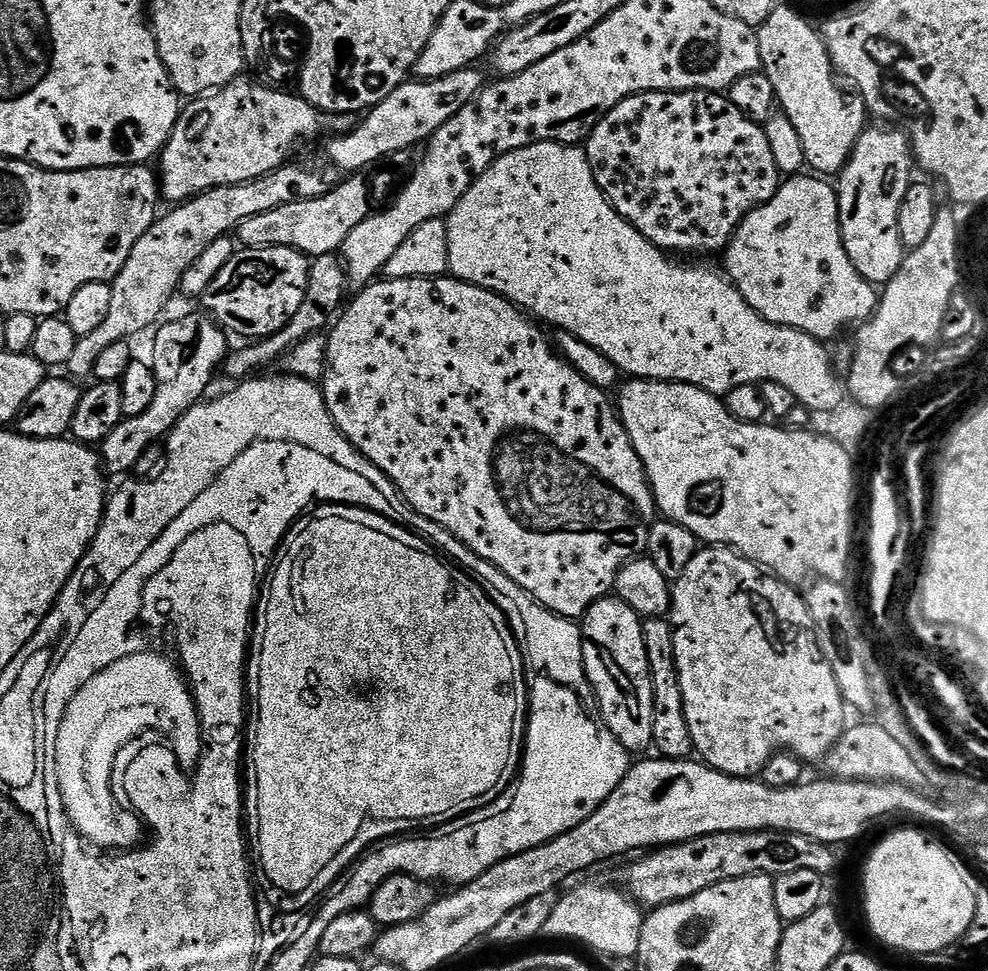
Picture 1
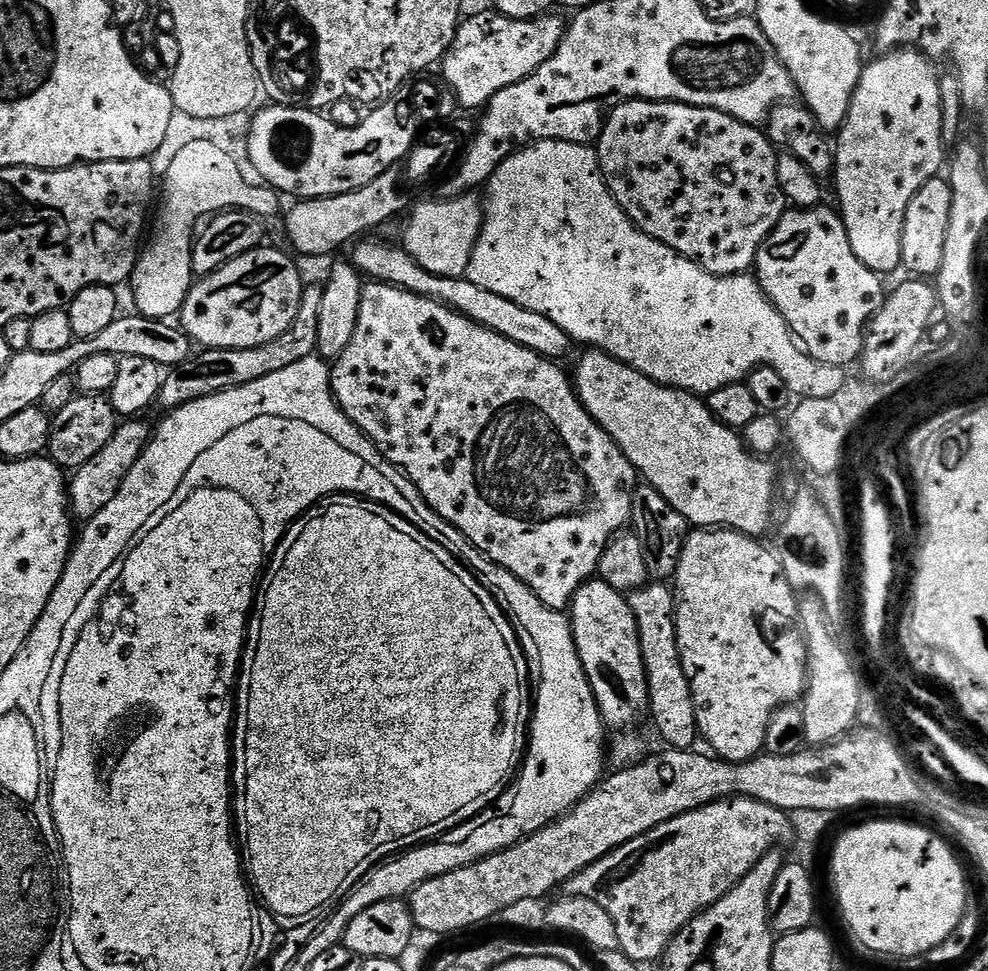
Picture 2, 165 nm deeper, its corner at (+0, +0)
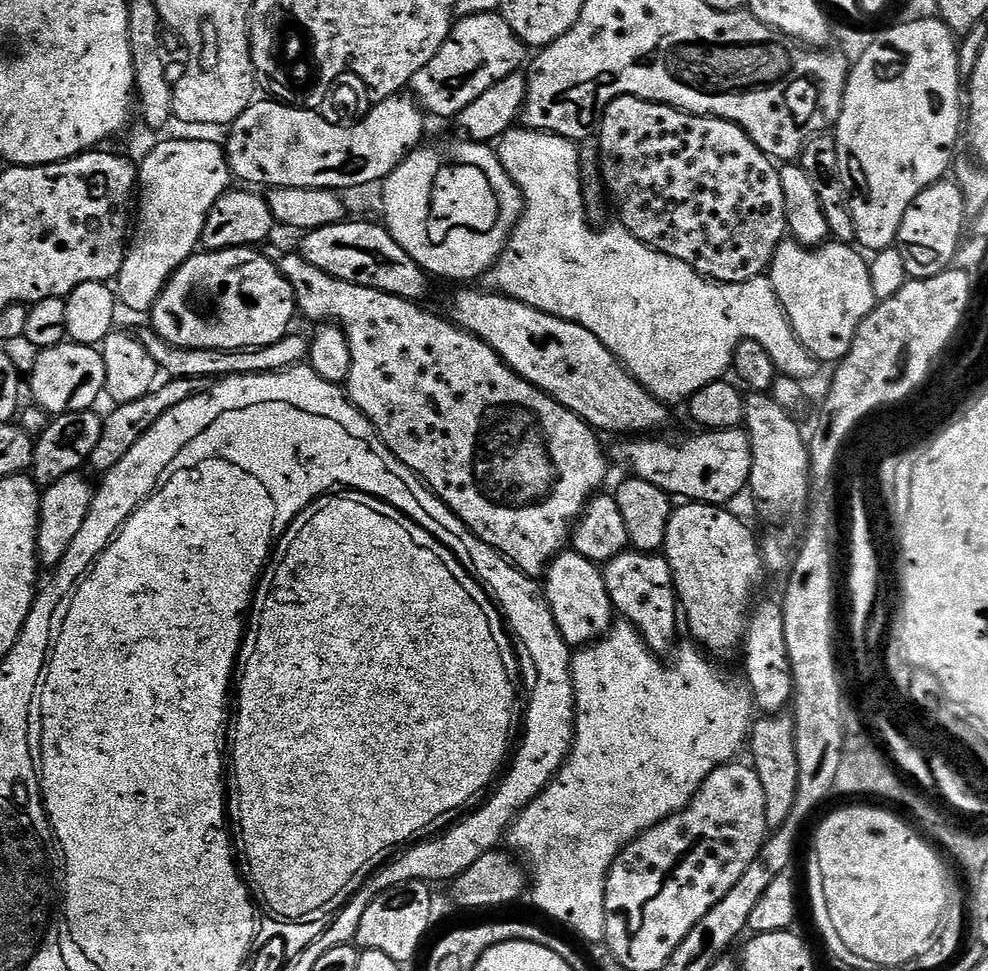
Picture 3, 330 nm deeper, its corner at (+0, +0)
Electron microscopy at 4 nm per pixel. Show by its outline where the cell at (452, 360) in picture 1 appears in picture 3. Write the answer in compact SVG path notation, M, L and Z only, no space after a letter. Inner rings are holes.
M284 254L278 260L280 273L292 284L296 291L296 307L299 315L309 316L315 322L335 322L343 328L350 342L350 374L346 381L346 395L352 404L376 428L382 442L412 473L420 477L431 492L446 505L458 519L467 526L486 546L490 546L509 560L515 568L533 578L540 578L547 573L552 559L569 547L574 536L574 525L584 514L588 501L601 491L604 479L608 476L608 460L604 457L604 448L600 445L601 437L592 425L578 414L574 414L566 406L562 406L554 397L546 395L528 380L523 380L502 357L486 342L482 342L472 333L452 323L451 319L435 316L432 312L420 308L419 303L403 300L394 294L386 294L378 290L370 290L366 286L354 286L350 282L342 282L306 262L299 254Z

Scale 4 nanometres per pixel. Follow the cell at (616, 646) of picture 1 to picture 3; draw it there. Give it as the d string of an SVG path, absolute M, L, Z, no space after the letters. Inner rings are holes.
M565 550L552 559L542 580L544 595L552 611L554 622L562 638L570 646L595 644L608 633L614 623L614 609L610 594L606 590L604 573L582 554L574 550Z

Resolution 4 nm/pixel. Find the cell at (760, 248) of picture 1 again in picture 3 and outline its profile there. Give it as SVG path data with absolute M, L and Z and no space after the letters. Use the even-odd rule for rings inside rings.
M786 238L772 259L770 279L790 326L808 353L821 362L844 359L859 324L878 303L874 286L870 286L869 261L859 254L852 244L825 242L819 248L805 248Z

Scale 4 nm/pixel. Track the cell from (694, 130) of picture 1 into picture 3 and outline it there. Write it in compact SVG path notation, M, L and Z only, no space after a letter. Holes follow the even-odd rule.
M623 96L623 97L622 97L622 98L618 98L618 99L617 99L617 100L615 100L615 101L614 101L614 102L610 102L610 103L609 103L609 104L608 104L608 108L607 108L607 110L606 110L606 111L604 111L604 114L603 114L603 116L601 116L601 117L600 117L600 123L599 123L599 125L598 125L598 137L599 137L599 136L600 136L600 160L599 160L599 159L598 159L598 167L599 167L599 169L600 169L600 175L601 175L601 177L602 177L602 183L603 183L603 185L604 185L604 187L605 187L605 189L606 189L606 192L607 192L607 195L608 195L608 196L609 196L609 197L610 197L610 200L611 200L611 203L612 203L612 204L613 204L613 205L614 205L614 208L615 208L615 204L614 204L614 203L616 203L616 208L617 208L617 210L618 210L618 211L620 211L620 220L619 220L619 223L620 223L620 224L621 224L621 225L622 225L622 226L623 226L623 227L624 227L624 228L625 228L625 230L627 230L627 232L629 232L629 233L630 233L630 235L632 235L632 236L633 236L633 237L634 237L634 238L638 238L638 239L639 239L639 240L641 240L641 241L642 241L642 242L643 242L643 244L645 244L645 246L646 246L646 247L647 247L647 248L652 248L652 249L654 249L654 250L655 250L655 251L656 251L656 252L661 252L661 253L662 253L662 254L666 254L666 255L667 255L667 256L669 256L669 257L670 257L670 258L678 258L678 259L679 259L679 260L681 260L681 261L682 261L682 262L686 262L686 263L687 263L687 264L688 264L688 265L690 265L690 266L691 266L691 267L692 267L692 269L693 269L693 270L694 270L694 271L696 271L696 273L697 273L697 274L699 274L699 275L700 275L700 276L707 276L707 277L708 277L708 279L709 279L709 280L714 280L714 281L716 281L716 283L718 283L718 284L737 284L737 283L738 283L738 282L746 282L746 281L747 281L747 280L749 280L749 279L750 279L750 278L754 278L754 277L755 277L755 276L762 276L762 275L765 275L765 273L767 273L767 272L768 272L768 271L769 271L769 268L770 268L770 265L771 265L771 262L772 262L772 259L773 259L773 258L774 258L774 254L775 254L775 253L776 253L776 248L777 248L777 246L778 246L778 245L780 245L780 244L781 244L781 242L782 242L782 241L784 241L784 240L785 240L785 239L786 239L786 229L787 229L787 227L788 227L788 223L787 223L787 222L786 222L786 202L785 202L785 201L784 201L784 199L783 199L783 198L782 198L782 182L781 182L781 181L780 181L780 168L779 168L779 167L777 167L777 165L776 165L776 164L775 164L775 163L774 163L774 161L773 161L773 159L772 159L772 157L770 157L770 156L768 156L768 155L767 155L767 154L766 154L766 153L765 153L765 152L763 152L763 151L762 151L762 150L758 150L758 146L754 146L754 142L753 142L753 141L752 141L752 140L751 140L751 138L750 138L750 137L749 137L749 136L747 136L747 134L745 134L745 133L744 133L744 131L742 131L742 129L740 129L740 127L739 127L739 126L737 126L737 125L736 125L736 124L731 124L731 122L729 122L729 121L728 121L728 120L719 120L719 119L718 119L718 118L717 118L717 116L694 116L694 115L692 115L692 113L690 113L690 112L681 112L681 111L680 111L680 109L678 109L678 108L671 108L671 107L670 107L670 106L669 106L669 104L655 104L655 103L654 103L654 102L653 102L653 100L639 100L639 98L638 98L638 97L636 97L636 96Z

